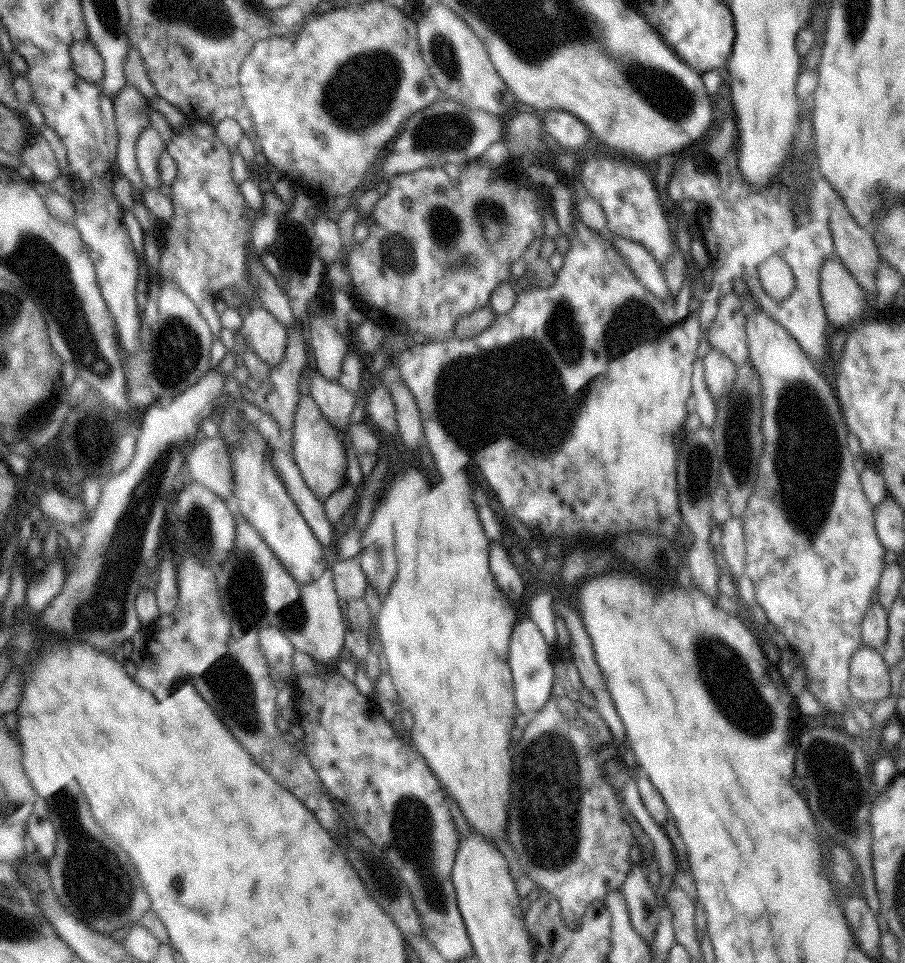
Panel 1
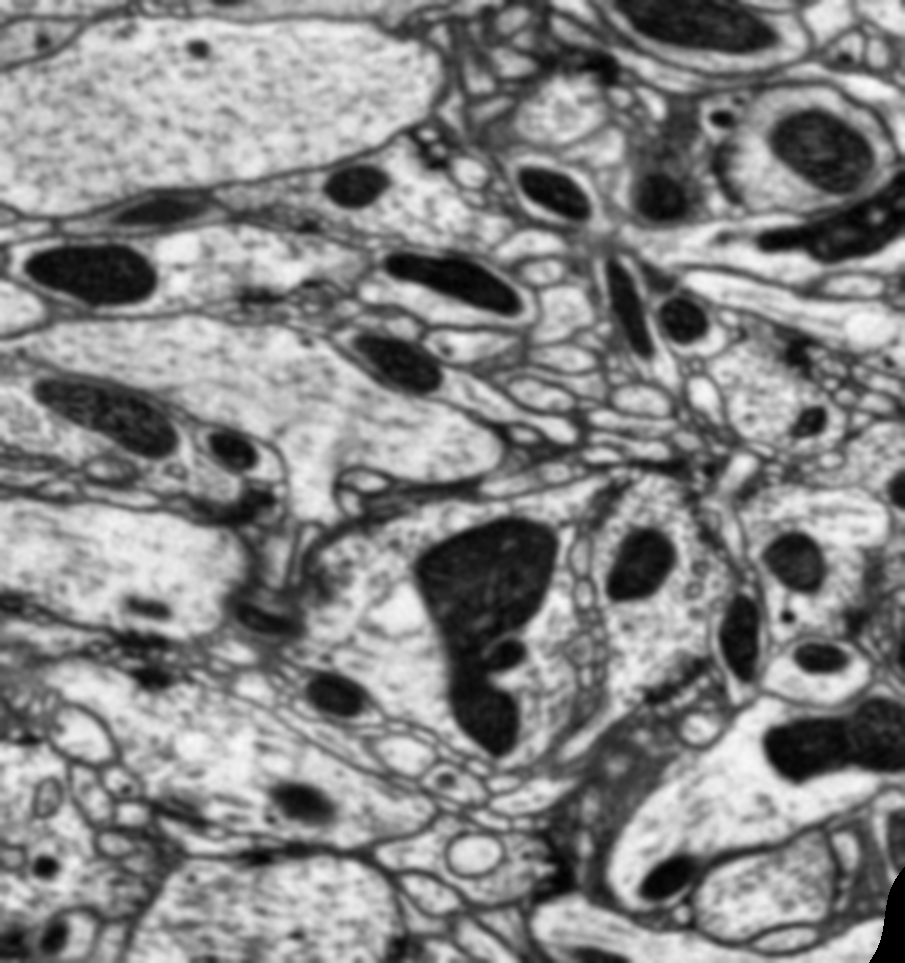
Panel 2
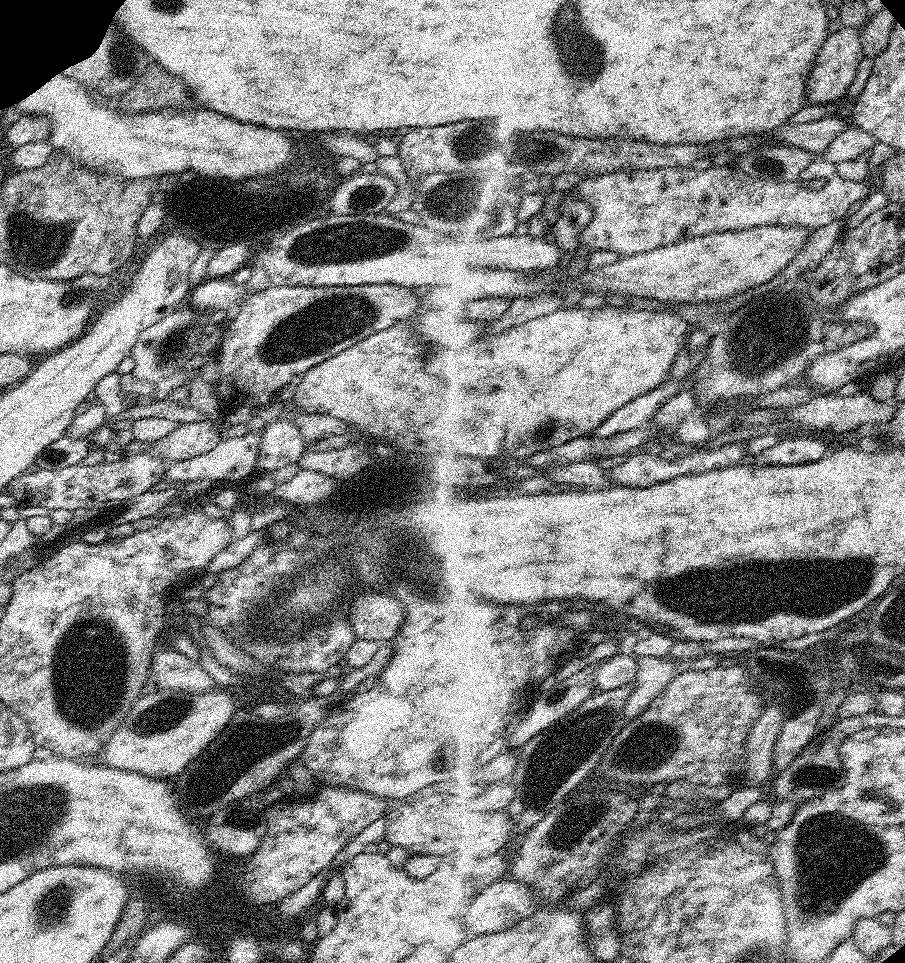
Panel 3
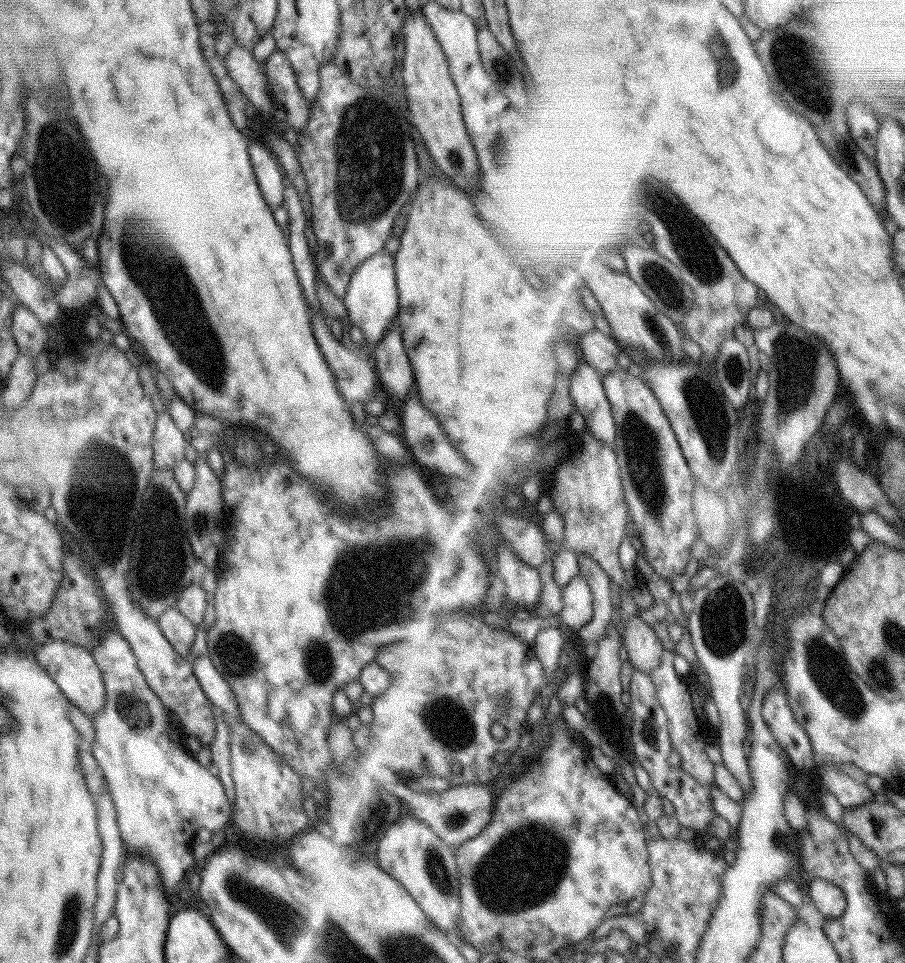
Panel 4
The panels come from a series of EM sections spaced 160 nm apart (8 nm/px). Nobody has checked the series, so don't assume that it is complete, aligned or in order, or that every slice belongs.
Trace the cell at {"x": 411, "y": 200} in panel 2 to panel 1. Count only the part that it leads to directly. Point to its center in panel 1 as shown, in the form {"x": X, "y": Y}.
{"x": 184, "y": 666}

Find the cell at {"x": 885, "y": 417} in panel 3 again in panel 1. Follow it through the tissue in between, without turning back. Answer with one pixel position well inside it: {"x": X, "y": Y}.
{"x": 683, "y": 906}

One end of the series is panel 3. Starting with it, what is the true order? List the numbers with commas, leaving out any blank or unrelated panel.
3, 4, 1, 2

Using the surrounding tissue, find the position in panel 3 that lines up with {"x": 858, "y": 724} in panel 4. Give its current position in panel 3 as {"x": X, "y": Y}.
{"x": 21, "y": 312}

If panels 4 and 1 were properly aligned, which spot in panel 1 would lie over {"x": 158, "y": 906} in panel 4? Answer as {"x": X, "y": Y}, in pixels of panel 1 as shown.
{"x": 752, "y": 63}

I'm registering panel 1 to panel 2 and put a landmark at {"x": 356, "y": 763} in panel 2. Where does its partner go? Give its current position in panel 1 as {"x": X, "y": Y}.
{"x": 751, "y": 441}

